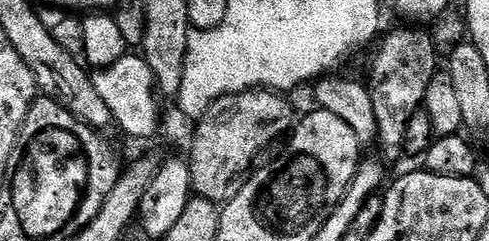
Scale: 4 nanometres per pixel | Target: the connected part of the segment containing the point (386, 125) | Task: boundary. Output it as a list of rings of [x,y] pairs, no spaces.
[[[418,26],[404,27],[406,28],[398,28],[395,32],[388,33],[386,37],[385,35],[381,37],[382,45],[374,52],[374,61],[370,64],[370,80],[368,79],[372,110],[376,112],[378,123],[376,144],[390,156],[403,151],[402,143],[404,142],[404,130],[408,126],[408,118],[412,118],[412,114],[416,114],[425,105],[428,82],[432,82],[435,72],[440,68],[438,64],[440,50],[434,45],[433,35],[429,31],[421,32],[423,29]]]

